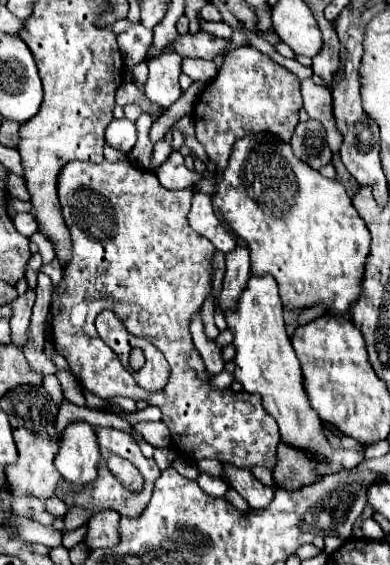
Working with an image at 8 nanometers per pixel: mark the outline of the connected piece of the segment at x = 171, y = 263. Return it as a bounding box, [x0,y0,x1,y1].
[52,160,280,470]

